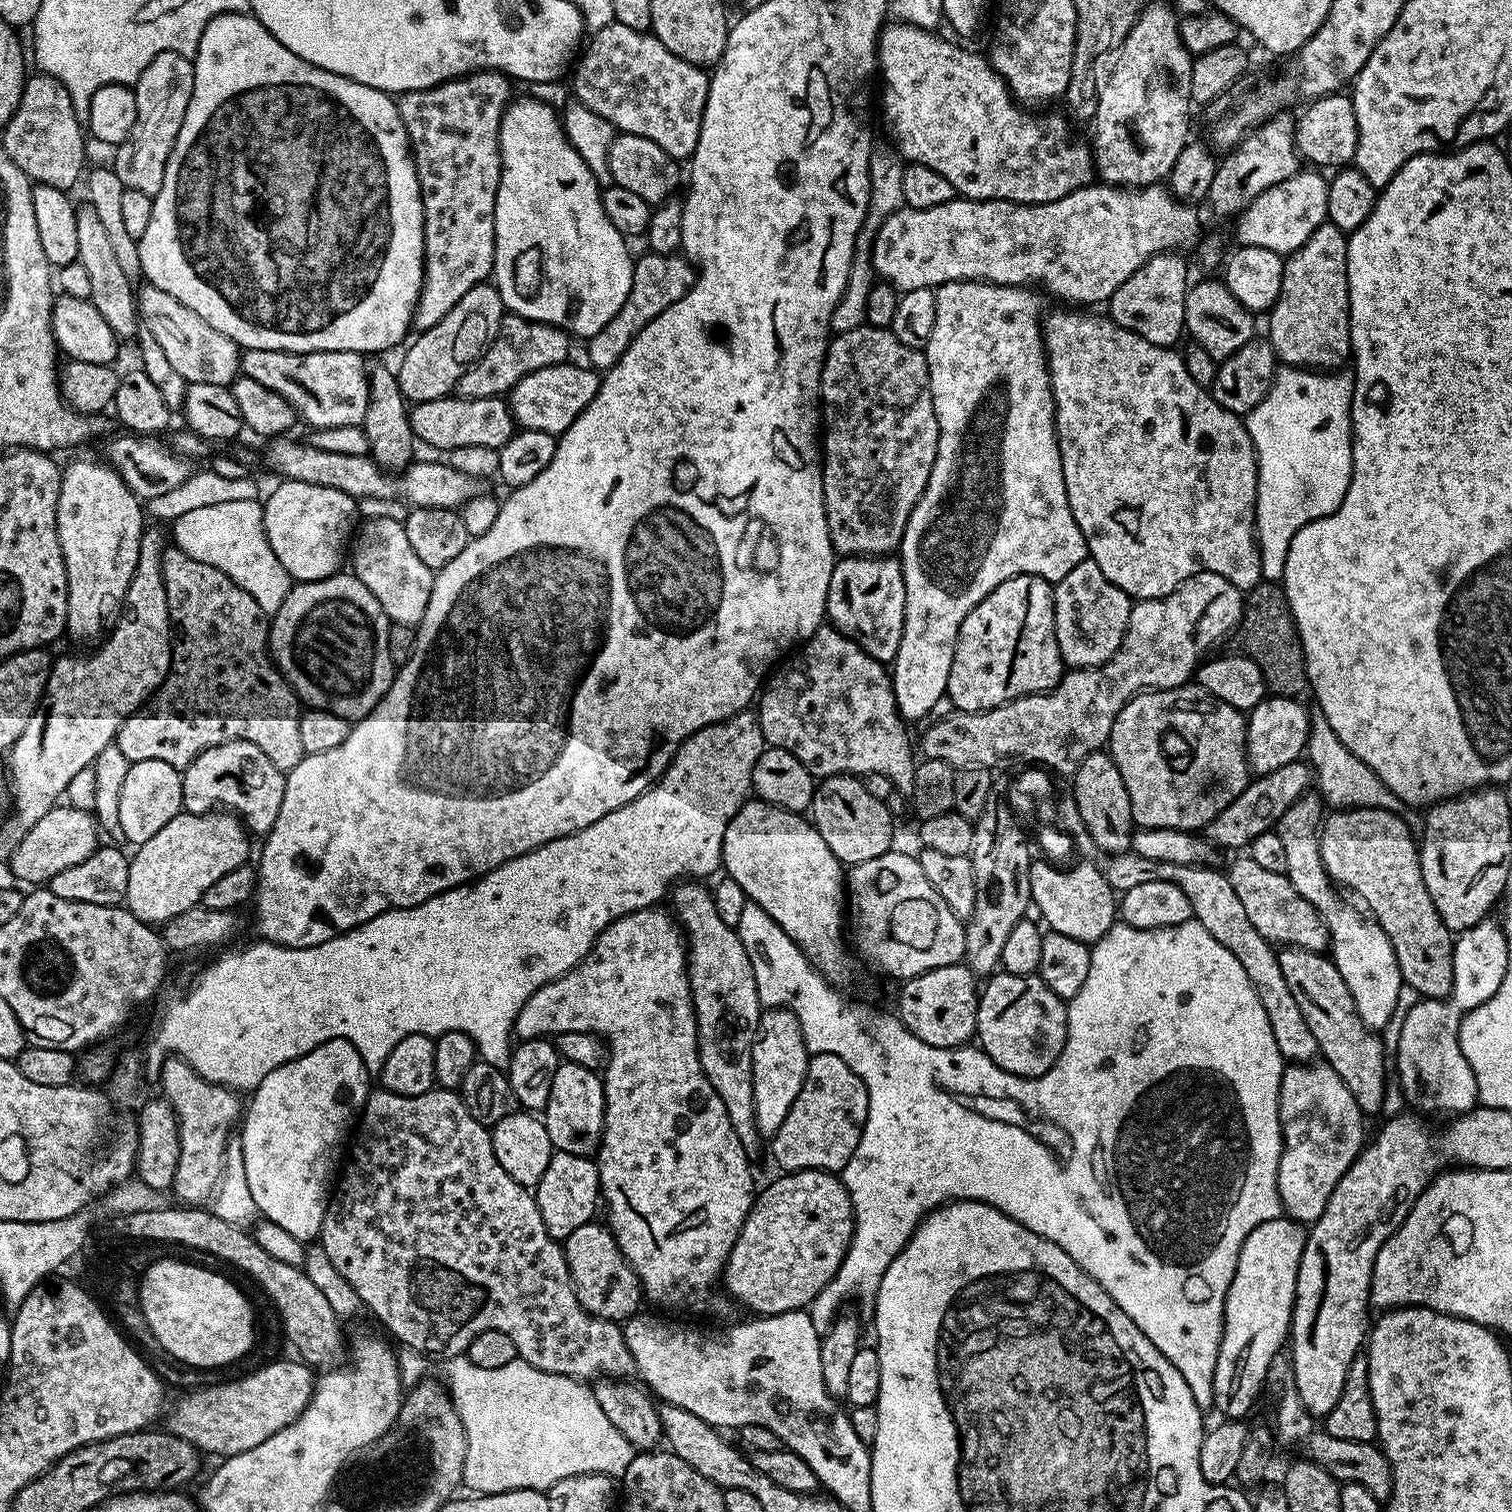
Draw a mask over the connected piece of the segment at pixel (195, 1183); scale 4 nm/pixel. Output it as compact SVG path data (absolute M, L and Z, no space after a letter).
M165 1059L160 1067L159 1087L164 1087L163 1099L176 1112L180 1127L180 1153L178 1170L172 1179L171 1191L176 1192L177 1201L188 1206L200 1206L215 1193L216 1184L224 1170L224 1151L242 1116L242 1100L235 1091L222 1084L211 1084L192 1069L185 1060Z

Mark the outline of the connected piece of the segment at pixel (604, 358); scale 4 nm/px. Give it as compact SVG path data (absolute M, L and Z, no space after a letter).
M649 254L641 256L635 261L632 273L632 285L626 302L622 302L622 310L598 330L598 334L587 337L588 360L587 363L596 370L607 370L616 365L618 358L632 345L632 339L640 333L641 329L658 318L662 310L666 310L674 302L678 302L690 291L698 275L697 269L680 254L674 256L658 256Z

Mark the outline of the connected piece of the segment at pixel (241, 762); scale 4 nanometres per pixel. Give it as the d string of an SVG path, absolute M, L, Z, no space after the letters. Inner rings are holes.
M231 740L225 744L208 748L202 754L198 754L198 758L194 758L194 762L190 762L188 768L183 769L182 775L184 785L183 811L211 812L217 806L232 806L228 804L234 803L236 796L244 796L247 792L254 791L256 784L260 784L260 788L264 792L268 792L272 788L272 805L269 812L252 812L246 816L251 831L253 833L260 832L259 834L268 833L276 821L275 812L282 810L285 773L276 768L274 762L270 762L270 758L266 758L266 754L262 754L262 750L258 746L245 740ZM252 764L260 771L254 773L253 776L248 773Z

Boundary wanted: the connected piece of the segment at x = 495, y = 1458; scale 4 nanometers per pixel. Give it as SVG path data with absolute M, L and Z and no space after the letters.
M467 1358L460 1362L460 1376L447 1382L446 1388L452 1407L465 1428L466 1460L462 1467L462 1484L469 1493L498 1494L523 1488L548 1492L562 1479L588 1473L623 1477L634 1449L622 1434L618 1434L610 1418L606 1418L602 1406L598 1406L595 1391L585 1381L538 1370L538 1366L530 1366L530 1362L519 1358L506 1362L506 1366L498 1366L498 1370L482 1370L482 1366L474 1366Z

